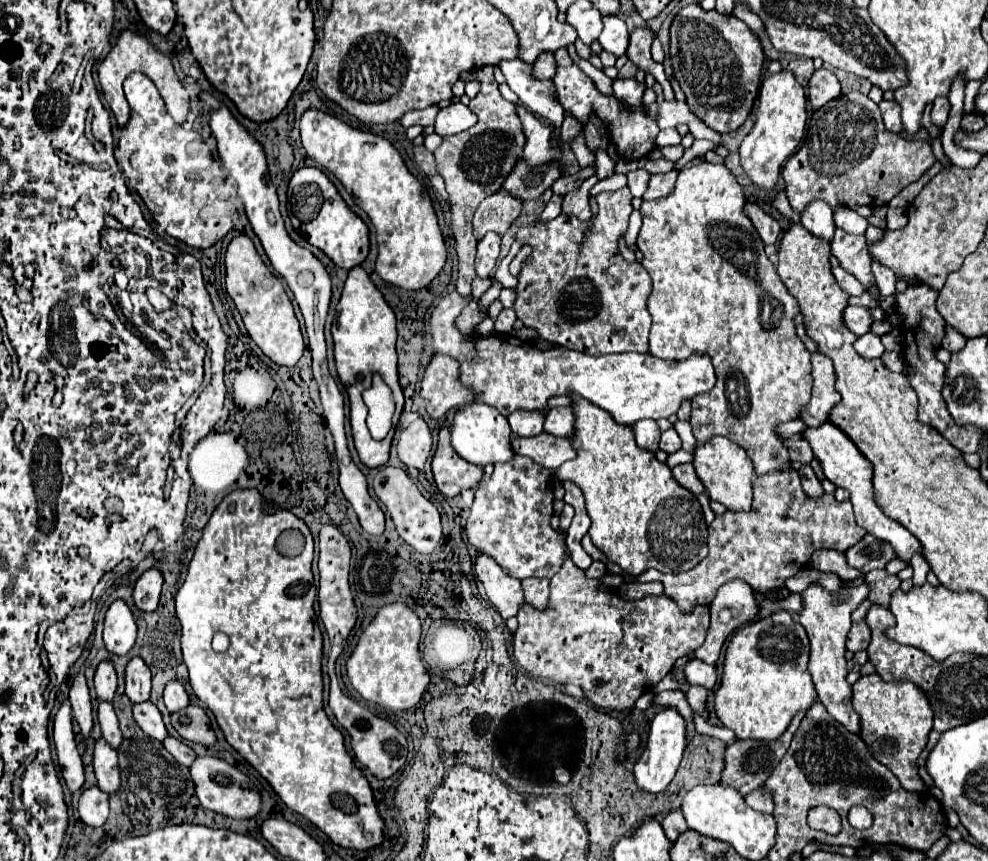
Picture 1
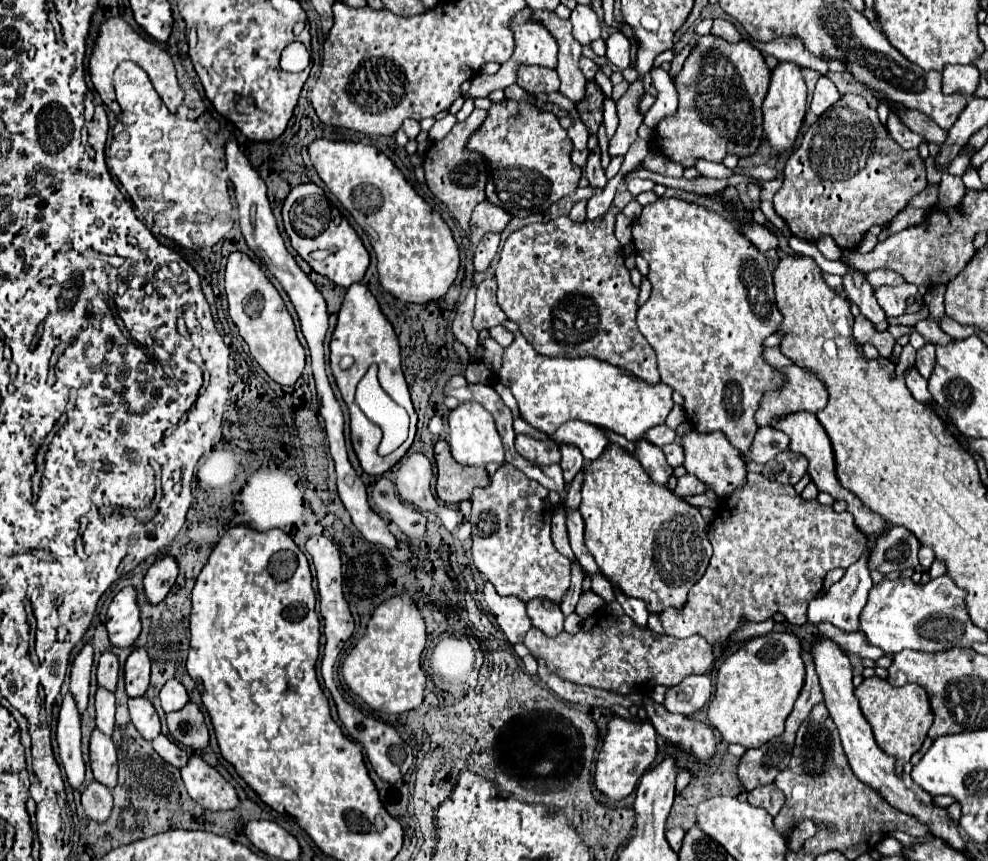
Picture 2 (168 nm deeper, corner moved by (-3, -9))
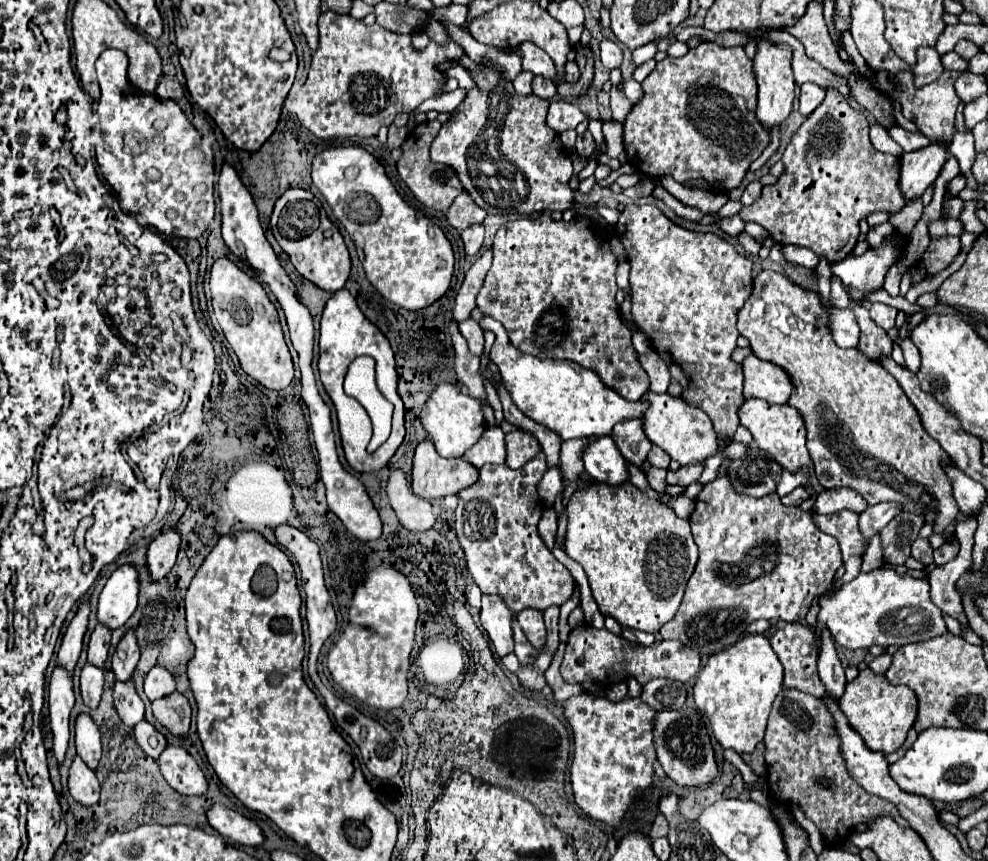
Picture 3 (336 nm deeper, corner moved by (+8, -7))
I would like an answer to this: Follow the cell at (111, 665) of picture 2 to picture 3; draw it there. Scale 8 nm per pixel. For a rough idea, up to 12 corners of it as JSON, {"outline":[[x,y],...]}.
{"outline":[[98,624],[90,636],[88,662],[102,668],[112,630]]}

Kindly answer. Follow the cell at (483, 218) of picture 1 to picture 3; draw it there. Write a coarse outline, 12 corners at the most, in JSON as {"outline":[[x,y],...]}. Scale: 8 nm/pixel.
{"outline":[[466,192],[456,196],[446,220],[456,230],[480,224],[486,212]]}

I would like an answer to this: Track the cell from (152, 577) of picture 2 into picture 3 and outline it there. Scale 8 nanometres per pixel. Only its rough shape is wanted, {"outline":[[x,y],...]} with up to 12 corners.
{"outline":[[178,530],[158,534],[148,546],[154,580],[164,578],[176,562]]}

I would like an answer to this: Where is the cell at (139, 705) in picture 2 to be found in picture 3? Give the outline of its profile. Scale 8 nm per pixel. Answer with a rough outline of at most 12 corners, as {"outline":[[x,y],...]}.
{"outline":[[134,680],[114,684],[114,708],[126,726],[144,718]]}

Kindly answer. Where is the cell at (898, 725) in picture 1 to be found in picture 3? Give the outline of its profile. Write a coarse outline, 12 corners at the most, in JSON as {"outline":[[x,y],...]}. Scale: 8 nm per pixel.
{"outline":[[862,670],[838,704],[872,752],[904,744],[916,694]]}

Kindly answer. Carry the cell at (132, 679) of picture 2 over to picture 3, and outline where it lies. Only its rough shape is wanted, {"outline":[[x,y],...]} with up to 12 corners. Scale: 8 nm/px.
{"outline":[[134,628],[122,636],[112,656],[116,678],[132,676],[140,650]]}

